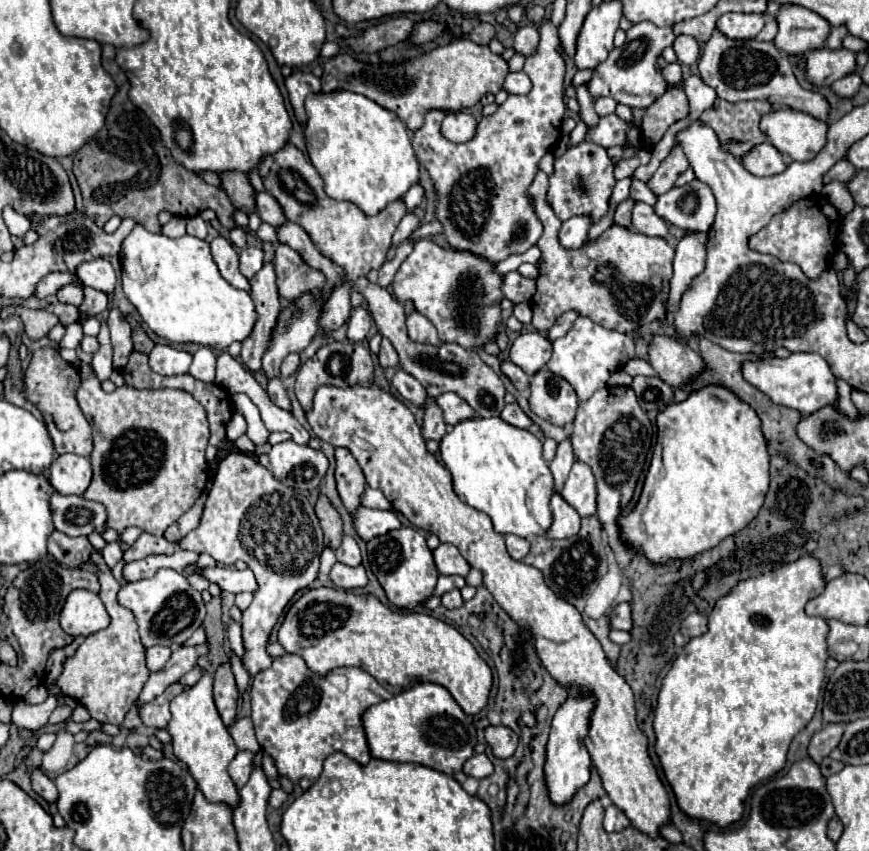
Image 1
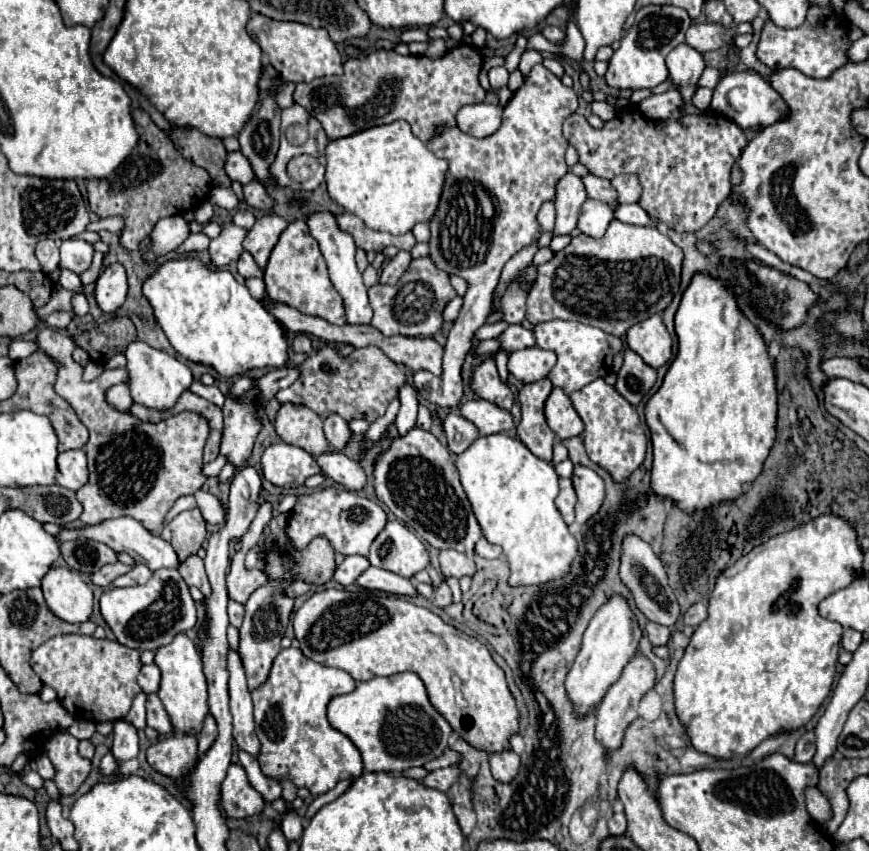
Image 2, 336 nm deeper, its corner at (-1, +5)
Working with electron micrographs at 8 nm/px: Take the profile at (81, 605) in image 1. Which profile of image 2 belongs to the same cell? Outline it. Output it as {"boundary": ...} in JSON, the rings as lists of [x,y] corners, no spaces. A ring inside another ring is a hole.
{"boundary":[[[51,568],[43,578],[43,594],[49,610],[71,624],[87,622],[93,614],[93,588],[85,584],[79,572],[69,568]]]}

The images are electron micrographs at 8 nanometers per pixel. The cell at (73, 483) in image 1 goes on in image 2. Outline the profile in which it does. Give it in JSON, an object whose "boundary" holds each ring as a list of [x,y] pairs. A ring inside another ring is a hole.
{"boundary":[[[67,450],[57,456],[57,484],[79,490],[89,478],[85,450]]]}

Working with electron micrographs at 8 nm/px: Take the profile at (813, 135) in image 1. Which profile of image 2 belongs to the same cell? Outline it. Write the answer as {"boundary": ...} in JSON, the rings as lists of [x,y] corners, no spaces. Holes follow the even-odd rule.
{"boundary":[[[753,70],[725,74],[719,80],[719,84],[715,86],[711,106],[719,114],[731,118],[743,130],[763,130],[763,128],[767,128],[779,120],[785,120],[789,116],[789,108],[787,108],[785,100],[781,98],[781,94]]]}

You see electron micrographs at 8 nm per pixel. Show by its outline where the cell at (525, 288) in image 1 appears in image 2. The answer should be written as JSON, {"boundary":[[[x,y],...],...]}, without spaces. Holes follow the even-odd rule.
{"boundary":[[[417,258],[405,270],[395,286],[375,284],[369,288],[369,300],[373,308],[371,326],[381,330],[385,336],[433,336],[441,330],[443,310],[455,298],[455,288],[449,282],[449,274],[435,268],[431,258]]]}

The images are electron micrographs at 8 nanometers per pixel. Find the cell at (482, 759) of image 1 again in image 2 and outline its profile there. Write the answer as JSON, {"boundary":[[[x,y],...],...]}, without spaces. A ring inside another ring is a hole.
{"boundary":[[[457,764],[449,766],[449,768],[441,768],[441,770],[433,770],[429,776],[423,778],[423,784],[425,786],[431,786],[431,788],[437,788],[441,792],[447,792],[451,784],[455,784],[461,776],[461,768]]]}

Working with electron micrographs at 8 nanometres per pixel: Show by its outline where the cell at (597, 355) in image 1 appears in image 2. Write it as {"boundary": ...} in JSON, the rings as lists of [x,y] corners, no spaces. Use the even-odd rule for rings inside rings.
{"boundary":[[[551,320],[541,322],[535,328],[535,338],[539,348],[553,350],[557,354],[557,364],[549,372],[549,380],[553,386],[563,388],[567,394],[587,386],[595,378],[605,378],[613,370],[613,356],[623,352],[623,340],[603,332],[601,328],[581,324],[581,322],[567,322],[567,320]]]}

